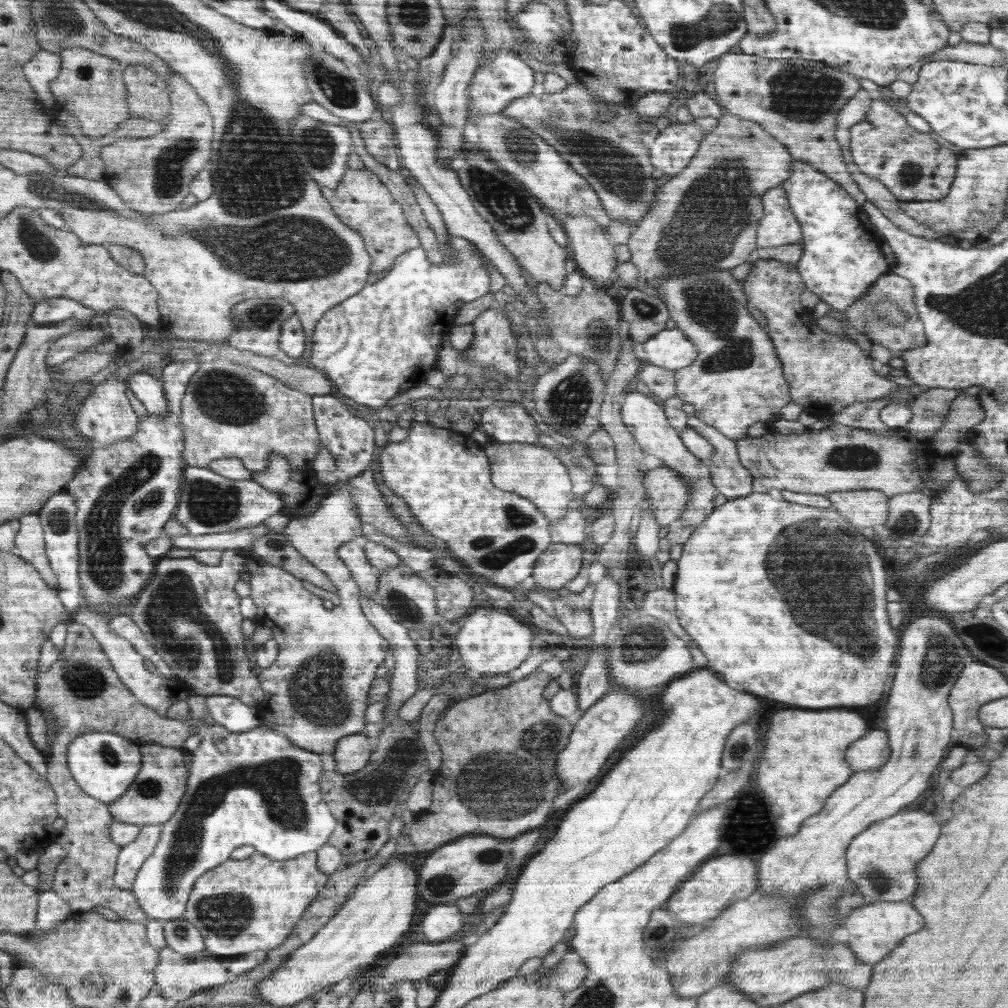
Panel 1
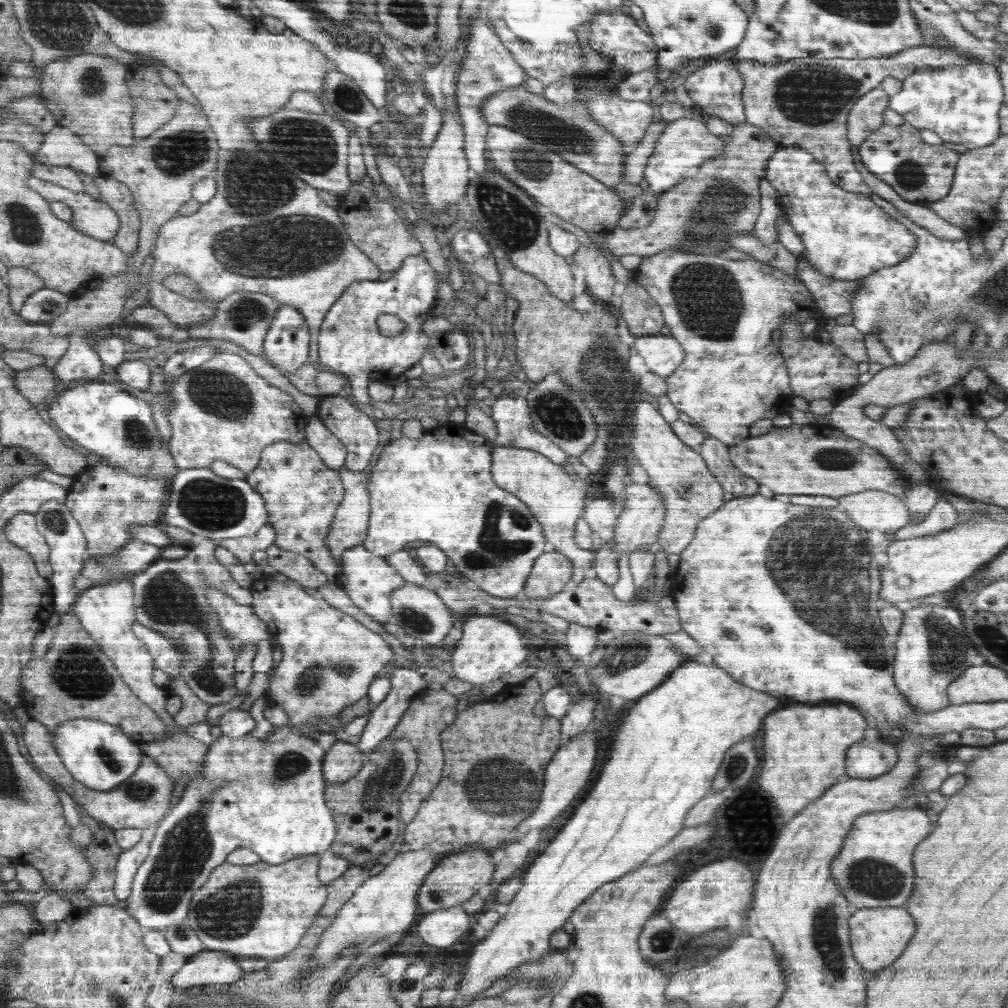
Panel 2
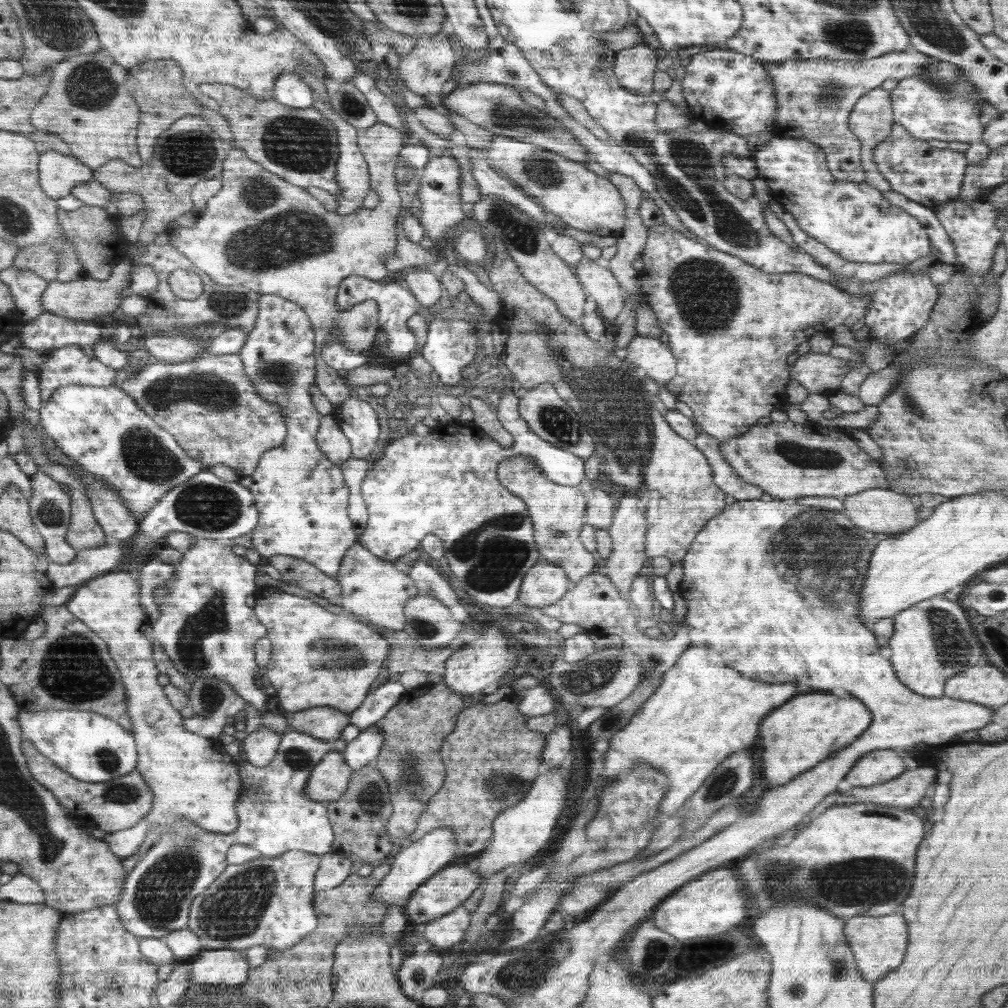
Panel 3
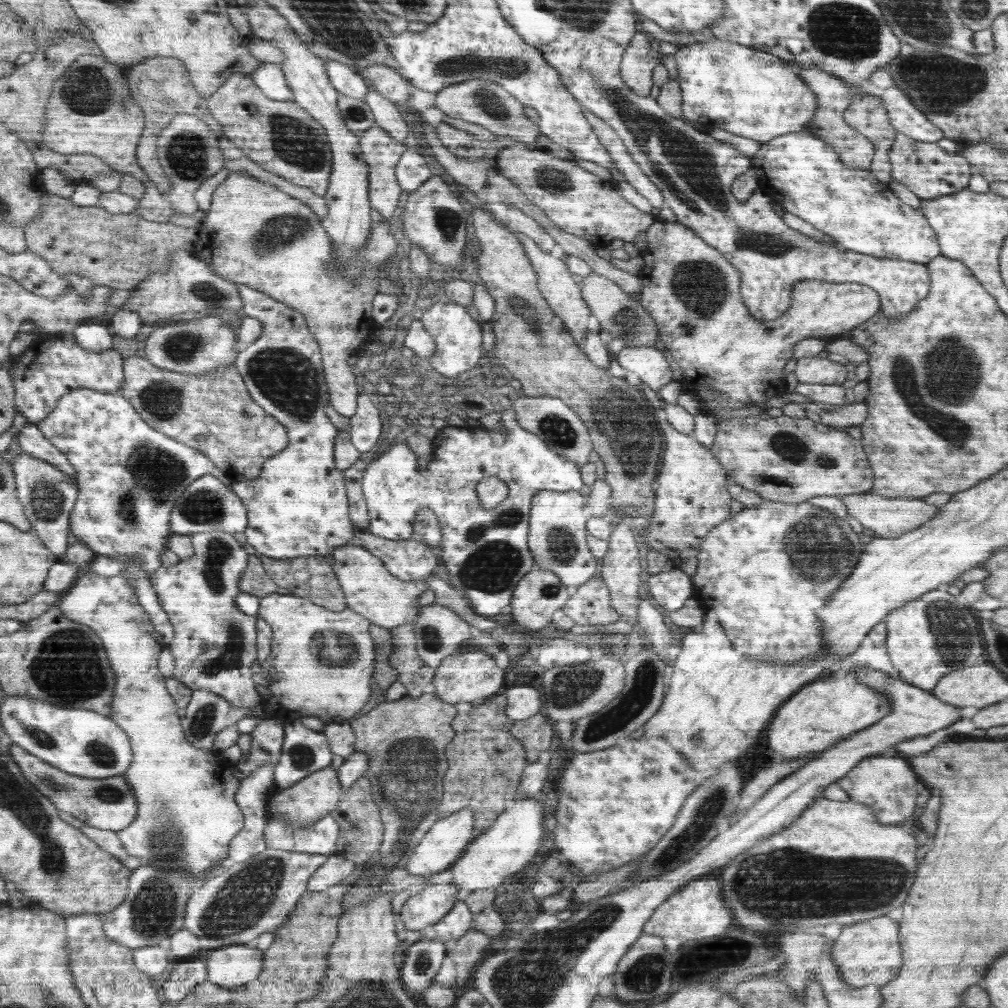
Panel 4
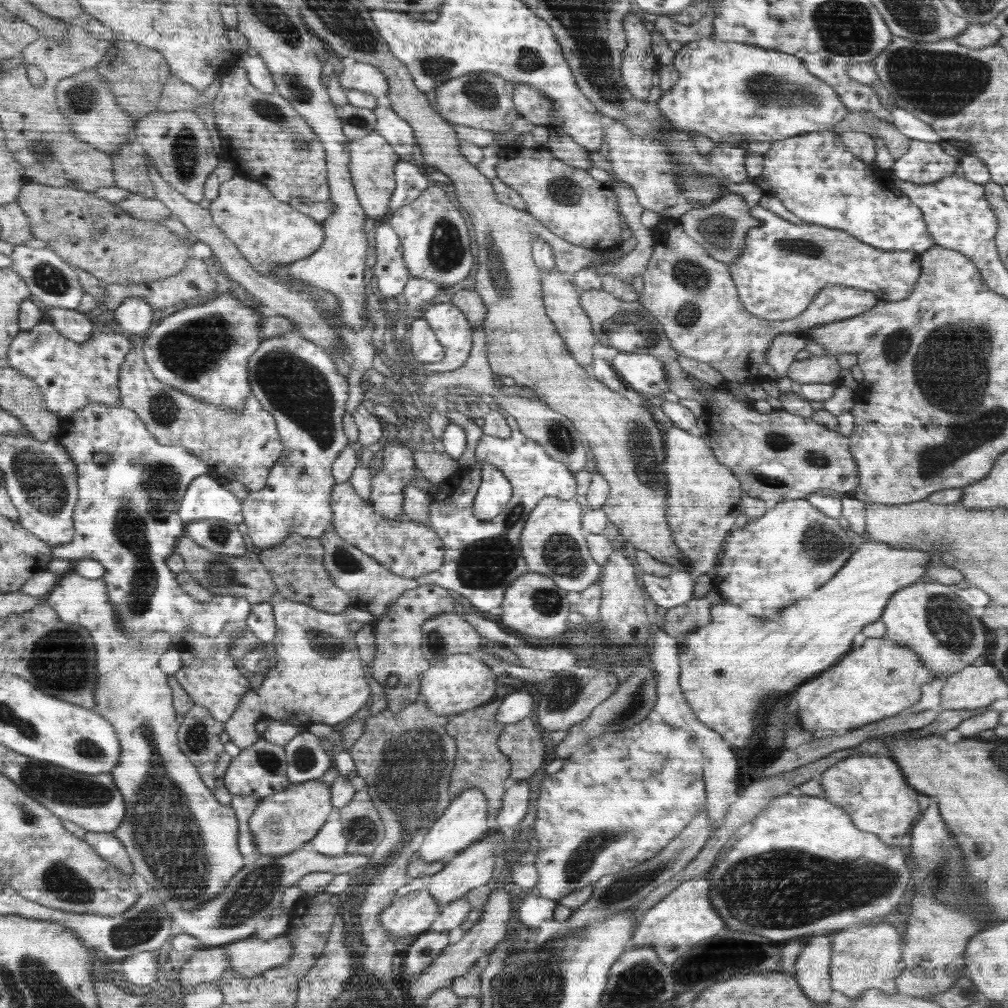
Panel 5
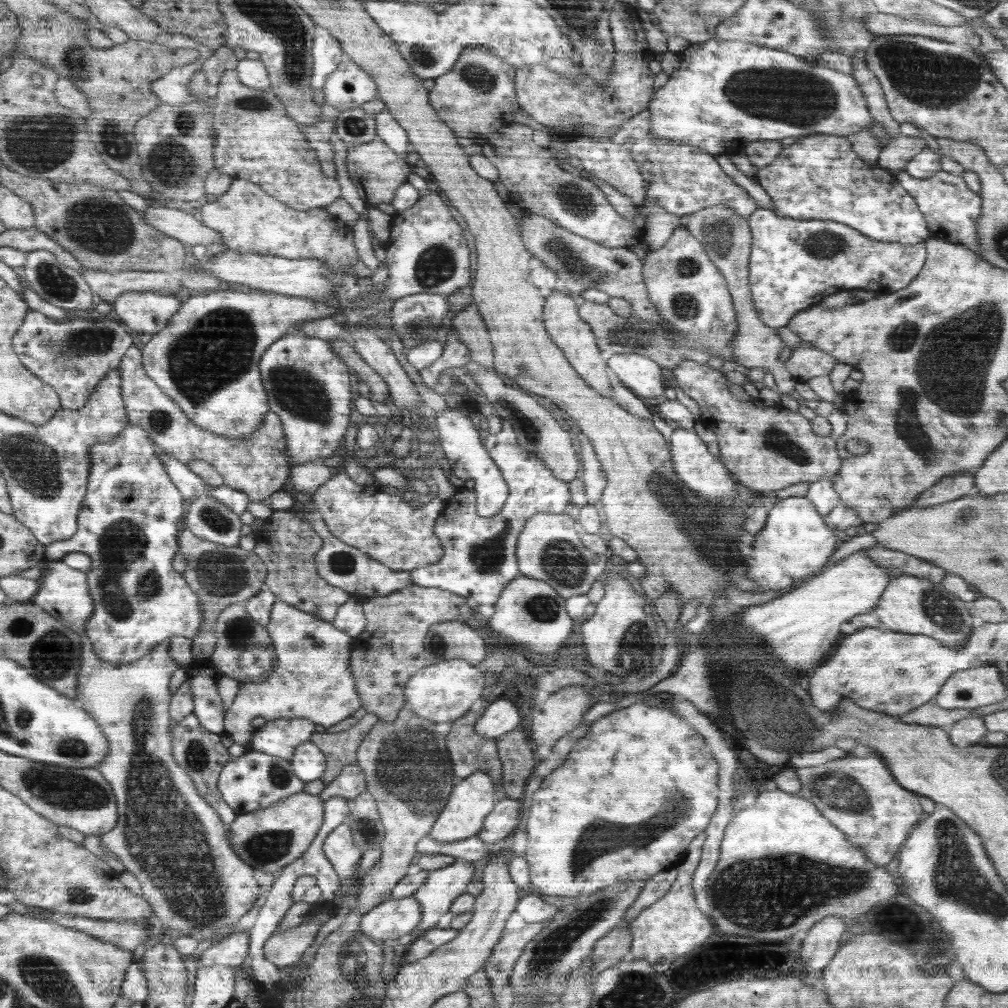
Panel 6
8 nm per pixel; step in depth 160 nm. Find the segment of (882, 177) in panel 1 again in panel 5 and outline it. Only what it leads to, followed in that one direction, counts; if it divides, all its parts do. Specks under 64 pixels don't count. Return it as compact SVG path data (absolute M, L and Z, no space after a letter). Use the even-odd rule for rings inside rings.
M911 139L908 152L895 159L893 176L917 184L932 184L954 175L959 159L946 154L939 143Z

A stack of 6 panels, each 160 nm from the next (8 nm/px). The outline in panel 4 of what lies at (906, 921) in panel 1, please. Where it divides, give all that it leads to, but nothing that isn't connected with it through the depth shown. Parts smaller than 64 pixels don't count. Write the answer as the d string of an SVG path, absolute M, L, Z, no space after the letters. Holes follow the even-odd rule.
M886 916L844 927L831 950L832 961L840 971L840 979L852 988L868 985L882 987L899 976L898 970L903 964L900 958L902 950L898 944L898 924L888 920Z

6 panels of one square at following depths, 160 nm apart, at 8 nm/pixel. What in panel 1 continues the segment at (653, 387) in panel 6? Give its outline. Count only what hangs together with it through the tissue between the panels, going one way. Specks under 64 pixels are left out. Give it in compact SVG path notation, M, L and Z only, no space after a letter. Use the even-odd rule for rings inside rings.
M678 327L661 330L658 334L646 340L646 342L643 342L642 348L646 352L644 363L650 363L654 366L661 366L662 368L674 371L689 365L698 354L695 344L692 344Z

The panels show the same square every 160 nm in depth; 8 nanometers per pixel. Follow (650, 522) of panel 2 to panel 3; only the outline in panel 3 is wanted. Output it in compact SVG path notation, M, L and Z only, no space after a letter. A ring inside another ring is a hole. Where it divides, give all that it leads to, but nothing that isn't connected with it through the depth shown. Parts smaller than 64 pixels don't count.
M626 494L624 498L616 501L616 512L613 515L613 522L607 529L612 540L612 550L610 556L601 563L601 570L614 583L615 589L628 598L632 581L647 561L648 556L645 553L646 536L648 526L646 524L646 510L639 512L639 498Z

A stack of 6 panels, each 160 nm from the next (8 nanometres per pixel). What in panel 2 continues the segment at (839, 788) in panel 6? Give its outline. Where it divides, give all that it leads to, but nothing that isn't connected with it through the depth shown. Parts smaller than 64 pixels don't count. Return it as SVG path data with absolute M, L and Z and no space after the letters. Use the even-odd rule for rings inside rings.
M862 740L846 752L845 773L849 778L874 778L890 772L898 763L894 742Z

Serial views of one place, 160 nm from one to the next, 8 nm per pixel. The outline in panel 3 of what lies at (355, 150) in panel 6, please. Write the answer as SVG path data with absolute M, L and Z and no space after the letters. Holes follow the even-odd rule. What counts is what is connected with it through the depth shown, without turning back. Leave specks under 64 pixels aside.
M383 123L374 124L367 130L360 131L357 142L369 162L372 184L375 186L380 202L373 209L361 208L346 216L326 210L325 205L305 188L290 184L289 181L276 176L269 169L262 168L261 164L250 160L239 146L235 143L230 144L224 170L219 175L222 180L221 190L208 200L206 210L198 215L192 226L186 228L179 226L180 229L176 231L174 237L170 234L169 242L194 263L196 271L207 275L216 284L242 285L260 295L278 295L302 307L316 332L316 385L335 408L341 408L343 402L351 396L351 391L343 373L332 368L322 358L321 350L329 334L333 334L334 339L342 341L344 347L354 352L362 352L373 346L376 331L379 329L378 315L380 314L376 300L364 300L342 310L342 307L337 304L337 295L340 284L350 276L364 276L370 280L382 281L382 278L388 274L383 258L391 254L396 246L394 224L400 212L400 196L396 190L398 182L394 172L396 159L403 147L404 134L407 134L405 130L402 132ZM321 415L317 440L319 448L333 464L340 466L352 457L350 441L334 415Z

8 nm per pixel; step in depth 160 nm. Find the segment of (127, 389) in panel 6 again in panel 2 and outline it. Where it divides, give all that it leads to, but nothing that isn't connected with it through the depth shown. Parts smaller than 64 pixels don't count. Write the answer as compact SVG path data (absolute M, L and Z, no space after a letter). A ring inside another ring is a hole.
M217 352L208 362L189 370L181 377L173 378L169 386L173 403L167 410L172 439L171 455L178 470L209 468L215 460L229 461L246 474L252 473L261 463L261 452L272 443L288 441L297 443L308 439L310 417L294 401L294 398L272 387L250 366L250 363L234 353Z

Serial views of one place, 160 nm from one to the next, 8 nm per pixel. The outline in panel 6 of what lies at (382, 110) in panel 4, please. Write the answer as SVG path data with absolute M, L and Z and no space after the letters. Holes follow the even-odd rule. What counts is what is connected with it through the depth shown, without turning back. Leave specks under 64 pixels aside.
M386 110L375 115L376 133L400 158L405 160L405 154L414 151L408 139L406 130L396 122L396 119Z

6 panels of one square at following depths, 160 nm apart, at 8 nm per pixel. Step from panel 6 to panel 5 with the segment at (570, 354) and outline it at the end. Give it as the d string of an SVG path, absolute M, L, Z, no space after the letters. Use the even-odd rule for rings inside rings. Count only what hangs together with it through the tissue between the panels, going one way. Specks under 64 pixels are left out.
M556 268L542 274L542 289L544 289L545 312L549 319L556 324L557 331L565 339L569 351L577 359L577 363L584 368L592 362L592 347L594 346L594 335L590 328L589 315L581 307L580 293L577 291L572 279L566 281L563 274Z

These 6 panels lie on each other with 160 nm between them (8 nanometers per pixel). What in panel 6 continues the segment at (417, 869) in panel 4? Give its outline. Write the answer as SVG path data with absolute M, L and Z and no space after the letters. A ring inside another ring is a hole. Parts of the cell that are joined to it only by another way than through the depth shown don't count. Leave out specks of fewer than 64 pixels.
M484 769L474 771L472 775L467 776L455 785L444 810L437 816L429 835L436 842L444 844L477 835L484 827L486 818L496 806L495 791L494 780Z

